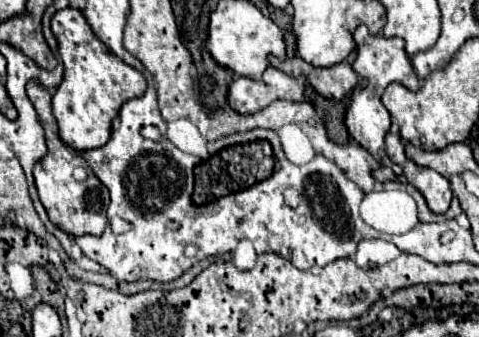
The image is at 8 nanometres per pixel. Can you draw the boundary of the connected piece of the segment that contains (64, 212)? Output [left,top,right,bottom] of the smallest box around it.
[28,79,110,235]

